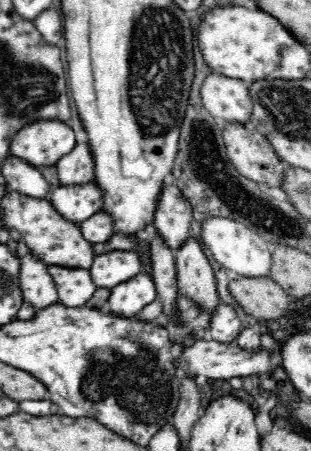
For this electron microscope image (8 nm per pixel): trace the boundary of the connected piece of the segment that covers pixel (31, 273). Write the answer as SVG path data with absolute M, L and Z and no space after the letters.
M30 251L21 258L20 289L23 301L34 306L36 311L59 302L59 294L52 275L48 273L48 265Z

